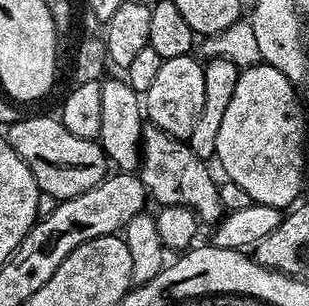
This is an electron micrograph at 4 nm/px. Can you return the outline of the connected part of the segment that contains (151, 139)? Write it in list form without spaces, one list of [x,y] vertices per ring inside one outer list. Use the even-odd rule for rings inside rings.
[[[148,125],[144,128],[140,158],[142,160],[138,174],[144,183],[149,196],[157,199],[160,205],[187,205],[197,212],[203,213],[208,203],[217,202],[218,191],[212,180],[209,164],[190,149],[183,138],[175,139],[171,130],[159,125]],[[216,187],[216,191],[215,191]]]

